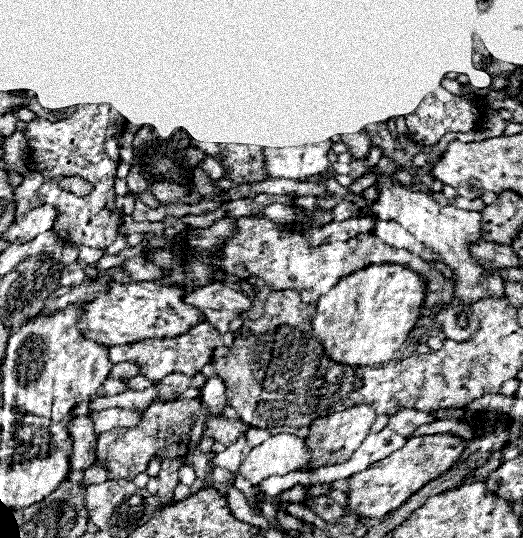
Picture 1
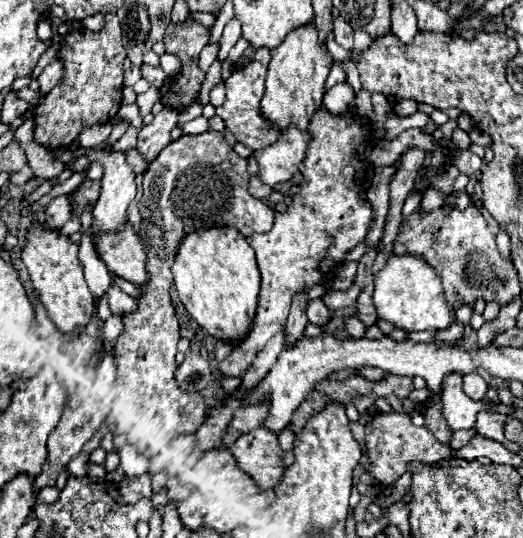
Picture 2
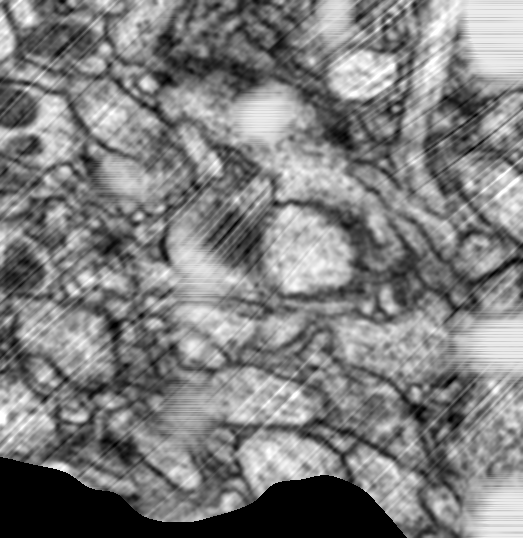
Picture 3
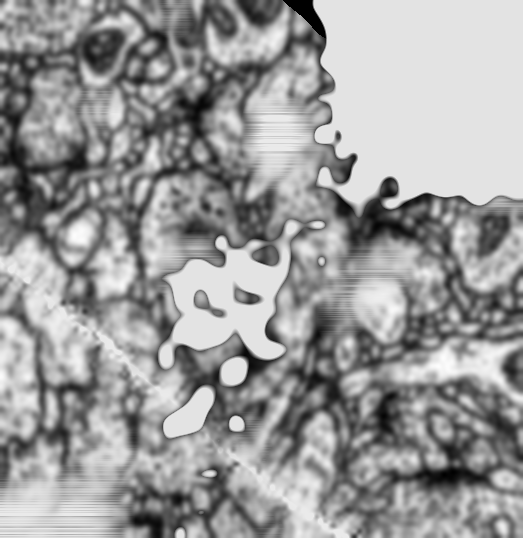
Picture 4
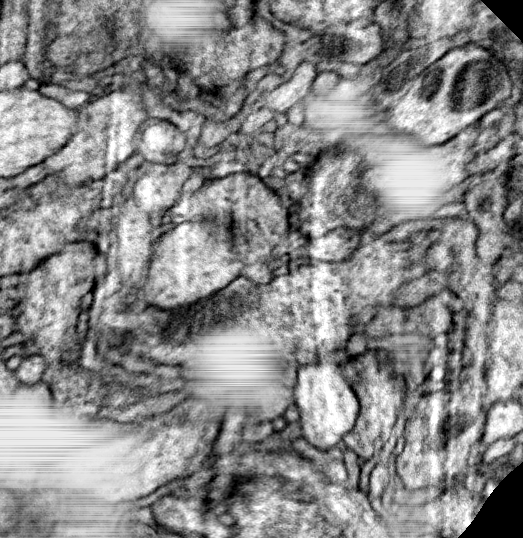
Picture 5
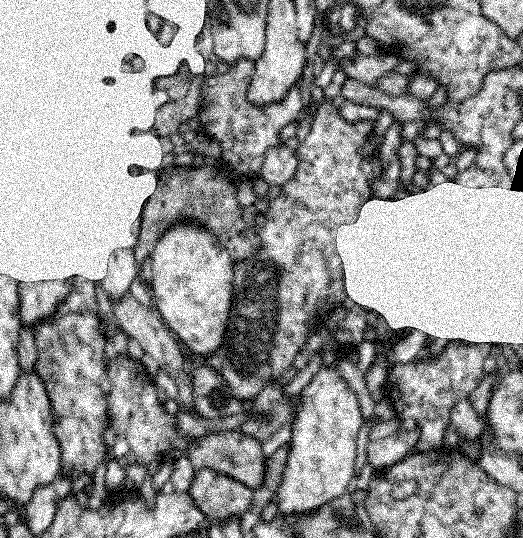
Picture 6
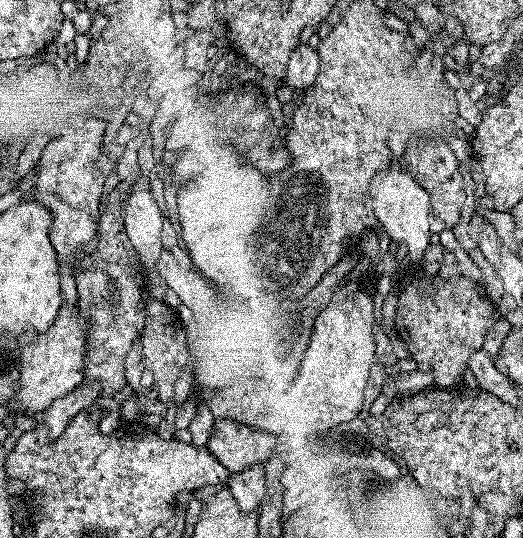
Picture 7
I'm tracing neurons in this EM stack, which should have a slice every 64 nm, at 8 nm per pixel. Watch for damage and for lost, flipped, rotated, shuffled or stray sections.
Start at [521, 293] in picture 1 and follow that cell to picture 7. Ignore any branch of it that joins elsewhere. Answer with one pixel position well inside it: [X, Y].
[201, 427]

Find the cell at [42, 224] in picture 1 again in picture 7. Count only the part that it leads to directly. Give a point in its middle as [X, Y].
[430, 18]

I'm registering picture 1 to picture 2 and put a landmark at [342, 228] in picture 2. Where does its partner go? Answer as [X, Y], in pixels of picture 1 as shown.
[254, 231]

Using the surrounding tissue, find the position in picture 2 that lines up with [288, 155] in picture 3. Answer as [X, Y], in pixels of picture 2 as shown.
[300, 245]

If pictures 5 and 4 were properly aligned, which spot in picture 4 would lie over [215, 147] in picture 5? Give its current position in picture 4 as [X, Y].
[121, 188]

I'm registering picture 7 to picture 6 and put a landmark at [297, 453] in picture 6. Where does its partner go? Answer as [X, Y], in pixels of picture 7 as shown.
[301, 382]

